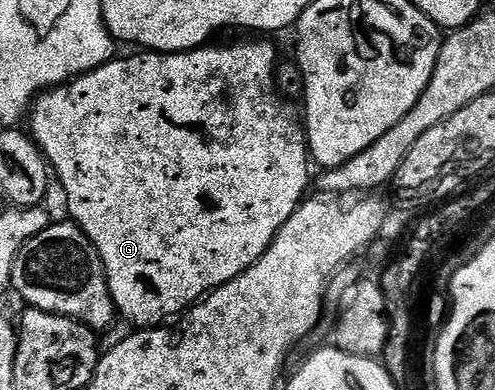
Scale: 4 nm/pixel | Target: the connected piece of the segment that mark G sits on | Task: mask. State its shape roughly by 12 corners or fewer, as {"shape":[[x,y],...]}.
{"shape":[[271,43],[135,53],[29,134],[158,327],[306,193]]}

